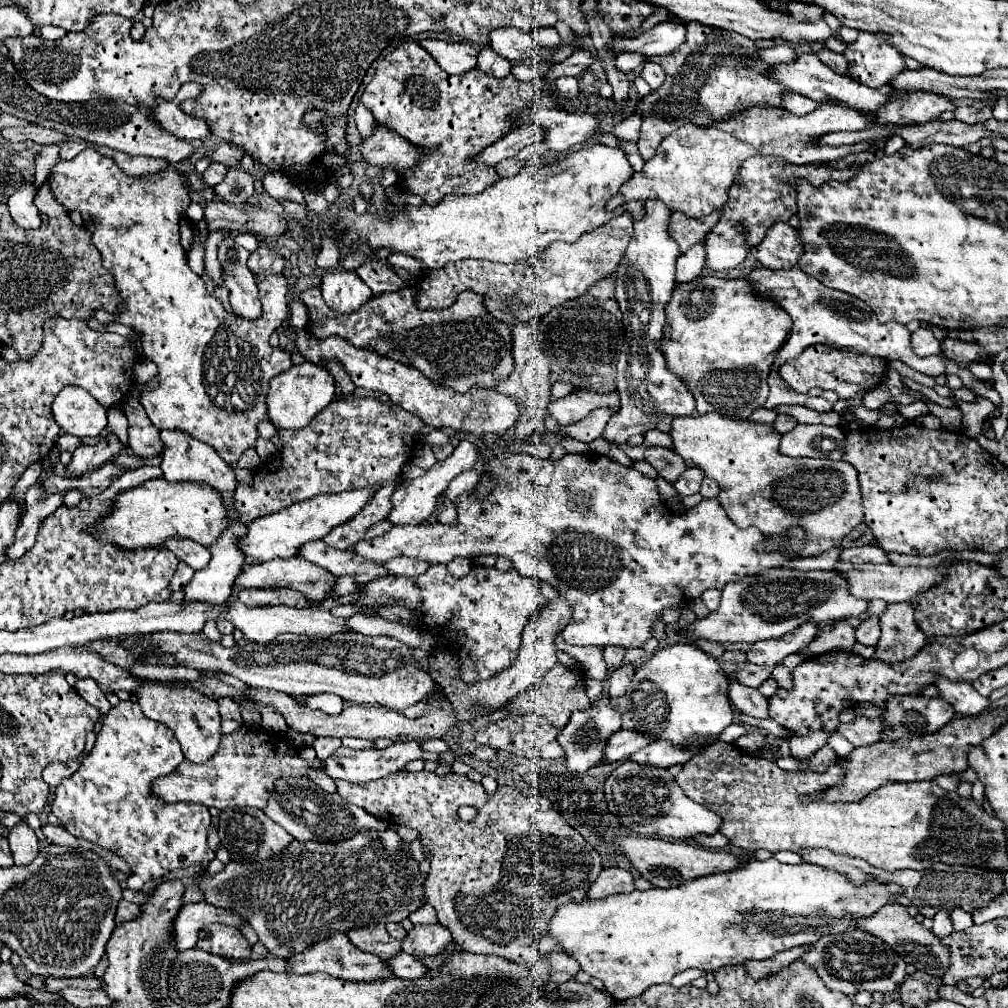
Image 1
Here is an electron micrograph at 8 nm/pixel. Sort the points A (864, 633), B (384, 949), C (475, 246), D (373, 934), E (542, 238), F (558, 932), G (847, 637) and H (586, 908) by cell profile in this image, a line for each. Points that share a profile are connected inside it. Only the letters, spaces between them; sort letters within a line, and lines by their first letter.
A
B D
C E
F H
G

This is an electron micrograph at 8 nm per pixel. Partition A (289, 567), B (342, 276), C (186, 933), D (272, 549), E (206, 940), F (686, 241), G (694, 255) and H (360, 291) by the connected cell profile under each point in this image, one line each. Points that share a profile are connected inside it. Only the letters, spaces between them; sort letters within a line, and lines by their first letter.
A
B H
C
D
E
F
G

